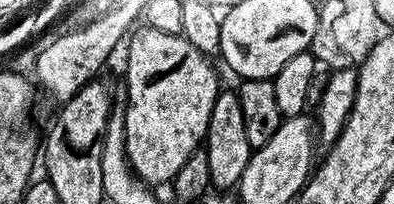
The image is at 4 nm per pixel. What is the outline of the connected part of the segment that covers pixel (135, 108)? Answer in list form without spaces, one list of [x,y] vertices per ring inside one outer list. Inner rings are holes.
[[[137,28],[128,39],[129,67],[125,78],[129,81],[126,108],[126,156],[137,178],[145,184],[172,183],[173,177],[183,168],[194,150],[202,145],[209,130],[211,108],[219,93],[217,74],[206,55],[179,34],[164,34],[158,30]]]

